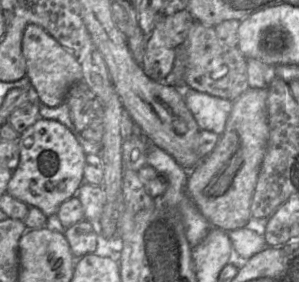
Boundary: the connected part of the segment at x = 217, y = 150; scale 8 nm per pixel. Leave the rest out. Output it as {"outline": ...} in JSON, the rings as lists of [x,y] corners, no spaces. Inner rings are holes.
{"outline":[[[249,88],[232,105],[225,130],[210,154],[189,171],[185,192],[213,227],[231,231],[252,219],[251,201],[268,140],[268,89]]]}

